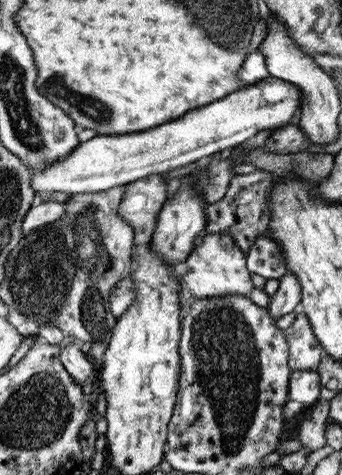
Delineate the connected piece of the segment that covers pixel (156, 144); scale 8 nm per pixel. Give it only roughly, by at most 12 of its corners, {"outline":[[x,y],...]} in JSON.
{"outline":[[268,76],[146,133],[94,136],[34,172],[96,193],[288,124],[303,91]]}

